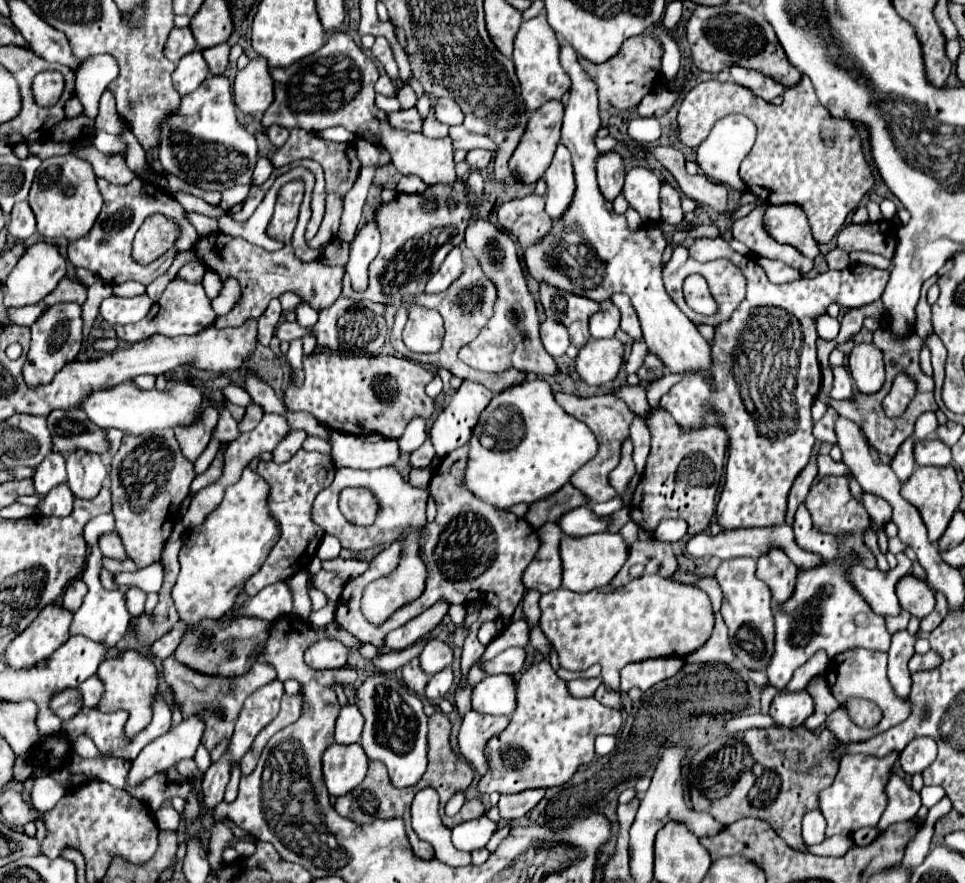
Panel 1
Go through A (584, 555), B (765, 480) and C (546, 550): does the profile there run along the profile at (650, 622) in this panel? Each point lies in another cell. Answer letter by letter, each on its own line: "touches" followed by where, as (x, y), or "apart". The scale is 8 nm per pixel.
A: touches (585, 591)
B: apart
C: touches (552, 590)

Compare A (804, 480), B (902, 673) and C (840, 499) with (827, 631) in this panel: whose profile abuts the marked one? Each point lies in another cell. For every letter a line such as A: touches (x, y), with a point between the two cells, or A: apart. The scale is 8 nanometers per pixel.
A: touches (794, 513)
B: touches (890, 643)
C: touches (830, 534)

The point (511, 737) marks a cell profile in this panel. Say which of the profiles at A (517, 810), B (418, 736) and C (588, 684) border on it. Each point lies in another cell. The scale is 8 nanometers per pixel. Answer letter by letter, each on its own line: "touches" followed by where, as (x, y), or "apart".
A: touches (523, 789)
B: apart
C: touches (575, 695)

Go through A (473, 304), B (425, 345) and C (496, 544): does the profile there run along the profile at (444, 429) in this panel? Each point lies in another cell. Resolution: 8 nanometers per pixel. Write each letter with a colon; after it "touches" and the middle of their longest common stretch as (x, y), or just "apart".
A: touches (480, 383)
B: apart
C: touches (453, 451)

